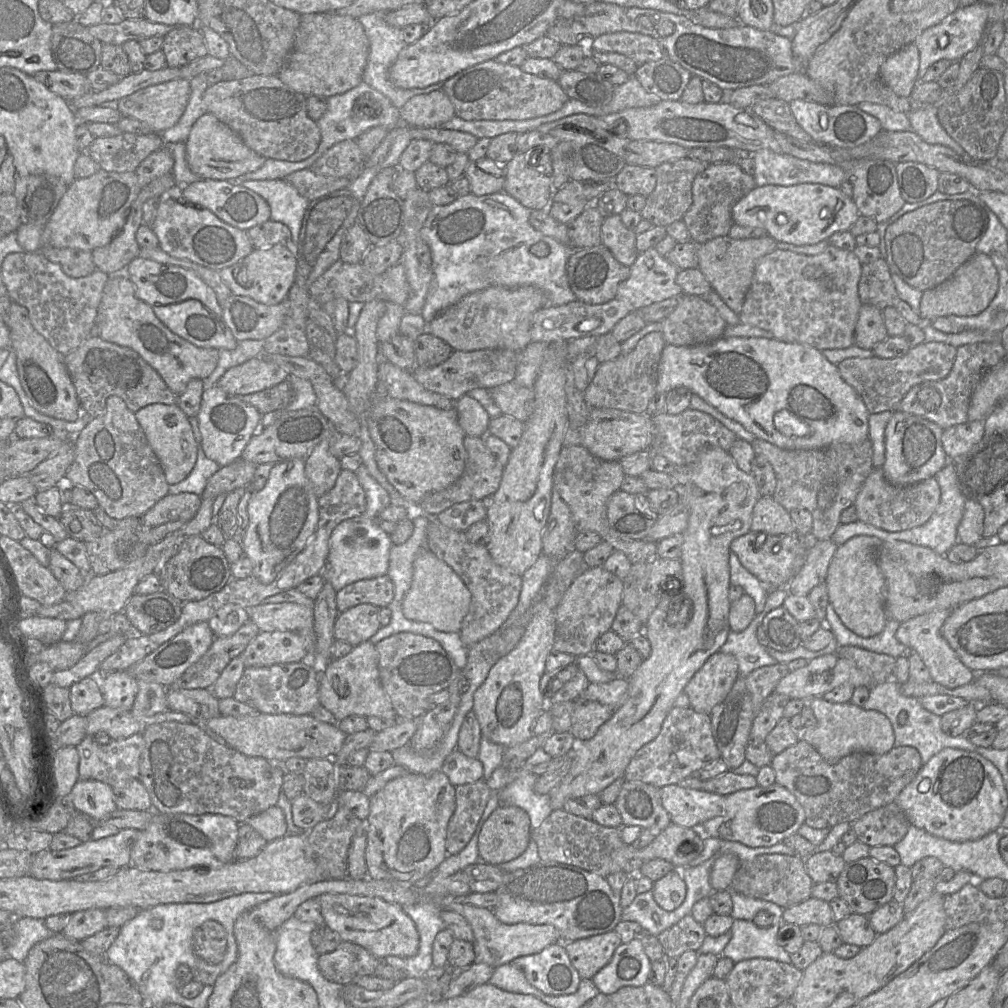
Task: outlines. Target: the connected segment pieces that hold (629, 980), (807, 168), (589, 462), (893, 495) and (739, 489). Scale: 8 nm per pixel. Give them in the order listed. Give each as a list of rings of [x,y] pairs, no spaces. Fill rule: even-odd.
[[[639,937],[621,943],[611,960],[592,978],[601,993],[611,994],[624,986],[642,986],[648,982],[651,961]]]
[[[768,149],[758,150],[752,156],[755,165],[754,180],[757,187],[818,183],[838,188],[846,179],[846,171],[838,165],[802,160]]]
[[[583,445],[563,446],[553,472],[553,489],[569,506],[577,532],[590,530],[598,533],[614,550],[623,552],[634,564],[656,557],[657,542],[652,540],[622,539],[609,527],[606,509],[609,498],[620,490],[625,473],[619,461],[604,461],[592,455]]]
[[[880,467],[873,468],[860,489],[854,506],[860,522],[876,528],[899,532],[925,524],[940,502],[940,487],[932,477],[908,486],[897,486],[888,482]]]
[[[704,447],[690,466],[693,468],[690,480],[684,486],[678,487],[679,499],[689,512],[688,526],[679,536],[681,580],[674,578],[662,585],[661,599],[644,626],[644,633],[651,644],[651,653],[628,678],[629,688],[625,702],[614,710],[611,718],[599,727],[592,738],[577,743],[573,750],[570,771],[548,793],[553,810],[563,809],[565,802],[573,797],[598,795],[613,781],[624,777],[625,770],[635,753],[659,734],[677,696],[707,659],[718,652],[727,640],[730,632],[728,617],[731,605],[728,597],[731,585],[730,545],[734,539],[751,531],[753,508],[761,495],[754,476],[740,470],[730,452],[720,447]]]

